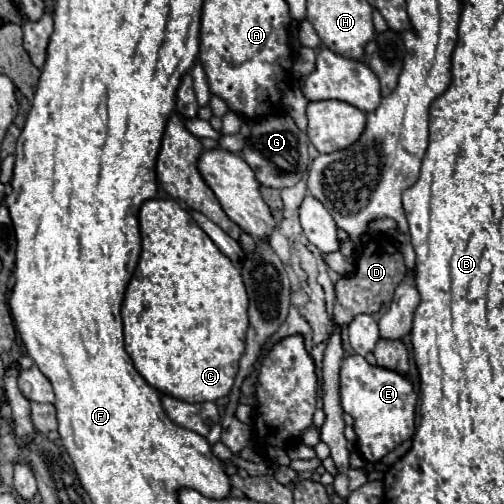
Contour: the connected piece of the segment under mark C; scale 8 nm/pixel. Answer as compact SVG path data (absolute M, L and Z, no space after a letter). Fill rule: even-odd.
M150 199L140 209L142 253L126 287L124 345L136 371L150 387L186 403L204 403L226 397L238 373L248 329L248 295L240 271L198 227L198 223L174 199Z

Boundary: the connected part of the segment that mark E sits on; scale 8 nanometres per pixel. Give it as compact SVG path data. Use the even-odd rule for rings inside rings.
M360 355L344 357L340 367L340 401L344 413L354 417L354 429L358 435L358 451L368 463L380 461L394 451L400 443L414 435L414 411L416 393L410 379L404 379L398 371L370 365Z

